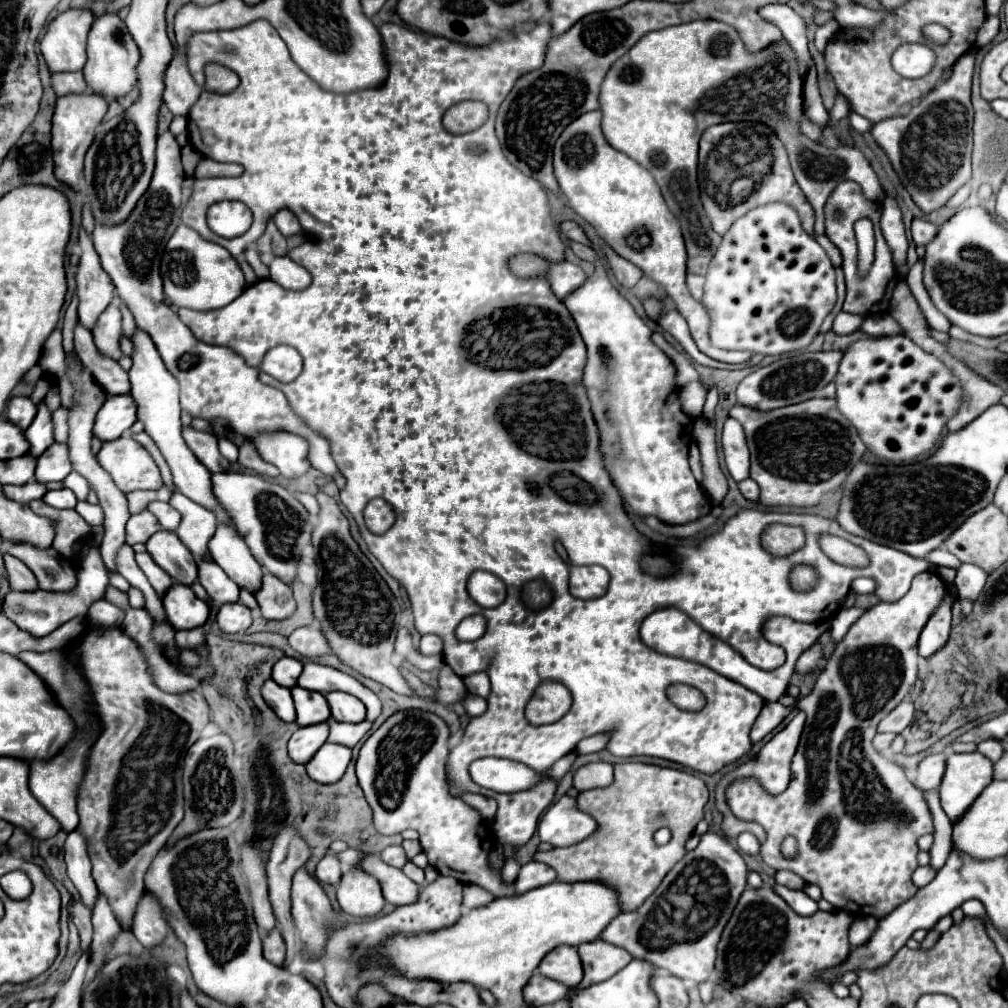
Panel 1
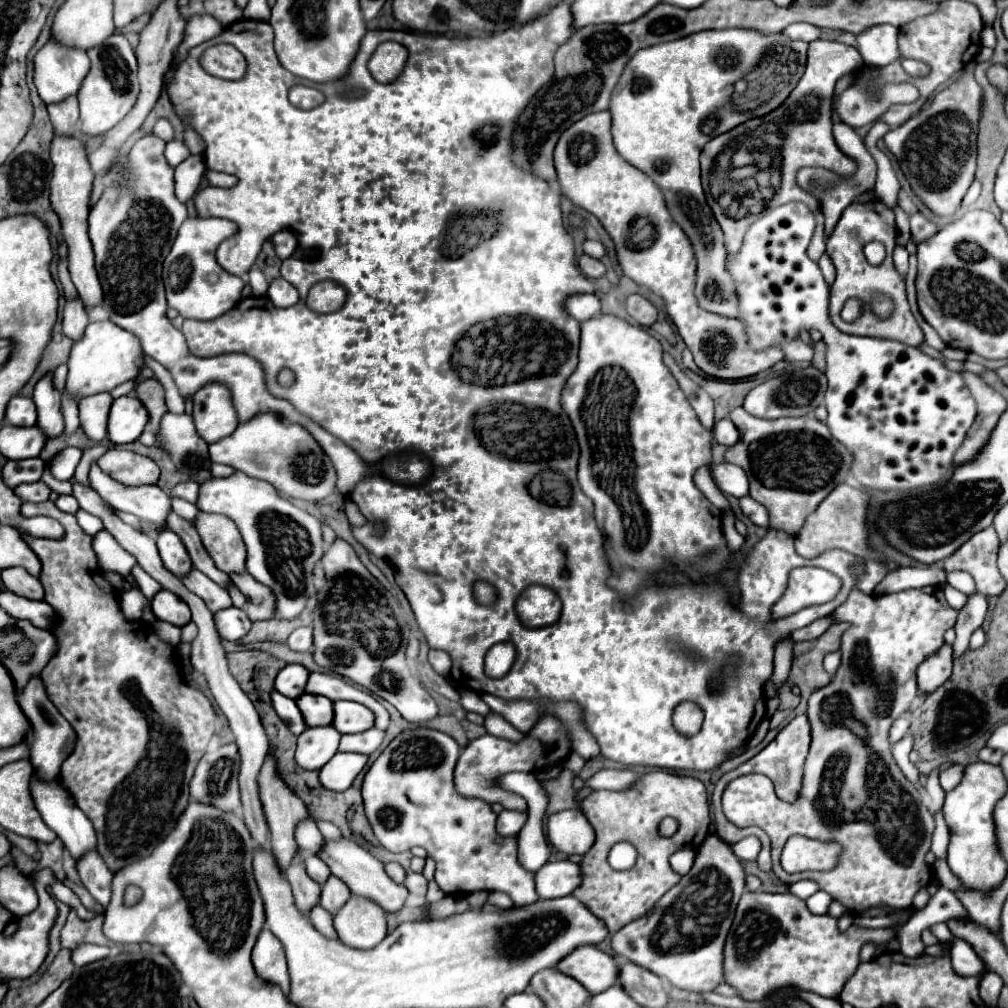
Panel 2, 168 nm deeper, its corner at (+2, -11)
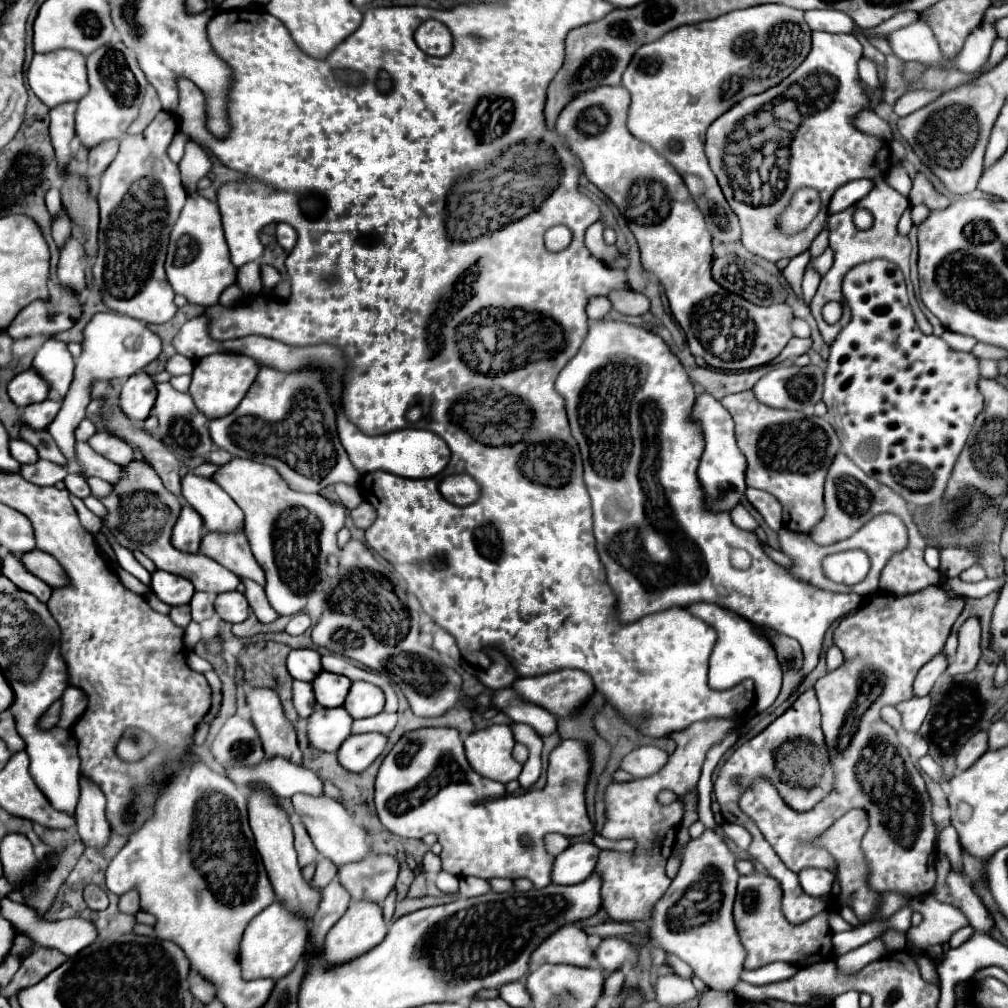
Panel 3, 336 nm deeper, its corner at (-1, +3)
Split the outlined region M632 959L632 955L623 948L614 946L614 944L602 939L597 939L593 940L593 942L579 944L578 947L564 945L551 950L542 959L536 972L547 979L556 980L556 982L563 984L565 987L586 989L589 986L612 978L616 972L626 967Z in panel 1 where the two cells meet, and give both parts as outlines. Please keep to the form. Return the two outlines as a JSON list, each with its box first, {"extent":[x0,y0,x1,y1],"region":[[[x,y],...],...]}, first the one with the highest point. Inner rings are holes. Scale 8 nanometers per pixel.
[{"extent":[577,939,633,989],"region":[[[602,939],[579,944],[577,947],[583,966],[583,977],[577,989],[586,989],[612,978],[633,959],[626,950]]]},{"extent":[536,945,583,988],"region":[[[564,945],[551,950],[542,959],[536,972],[565,987],[577,988],[583,977],[583,966],[577,947]]]}]

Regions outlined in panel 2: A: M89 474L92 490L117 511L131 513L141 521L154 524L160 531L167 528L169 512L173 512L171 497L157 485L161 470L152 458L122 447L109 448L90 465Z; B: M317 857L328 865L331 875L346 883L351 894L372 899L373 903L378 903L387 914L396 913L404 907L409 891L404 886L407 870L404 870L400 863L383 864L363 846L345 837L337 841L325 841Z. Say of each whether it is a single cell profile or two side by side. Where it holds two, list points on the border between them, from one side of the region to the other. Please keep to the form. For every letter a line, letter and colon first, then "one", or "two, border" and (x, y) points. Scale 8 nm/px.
A: two, border (97, 462), (97, 465), (103, 472), (128, 486), (156, 485)
B: two, border (385, 864), (385, 872), (395, 882), (403, 884)

